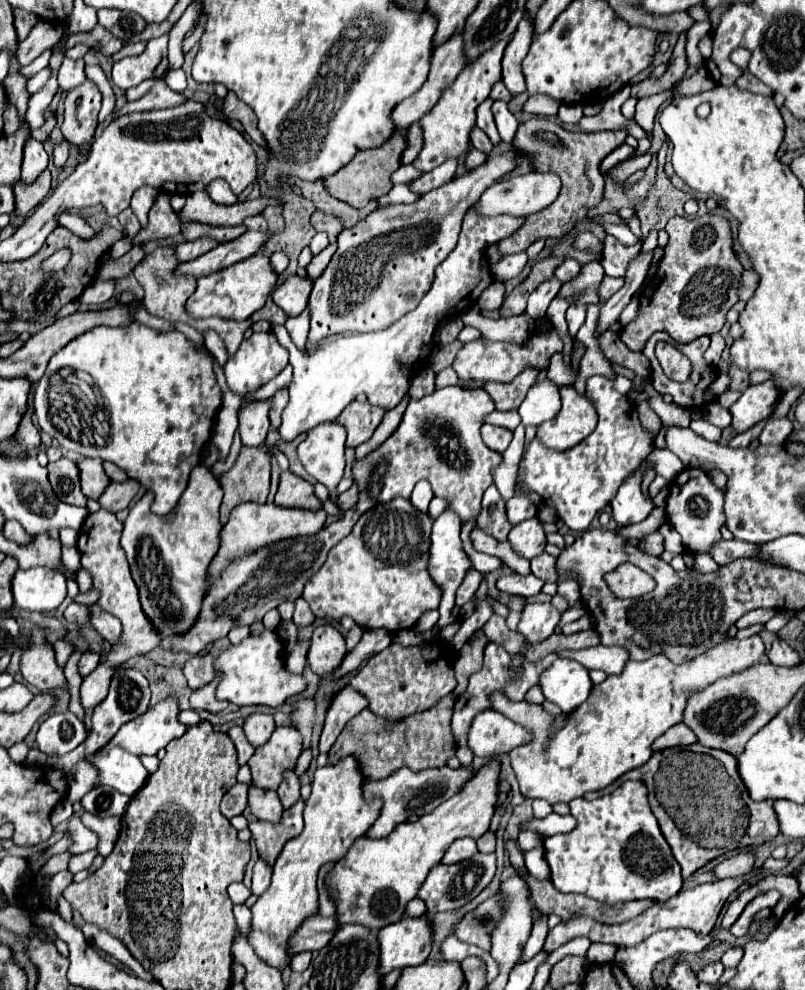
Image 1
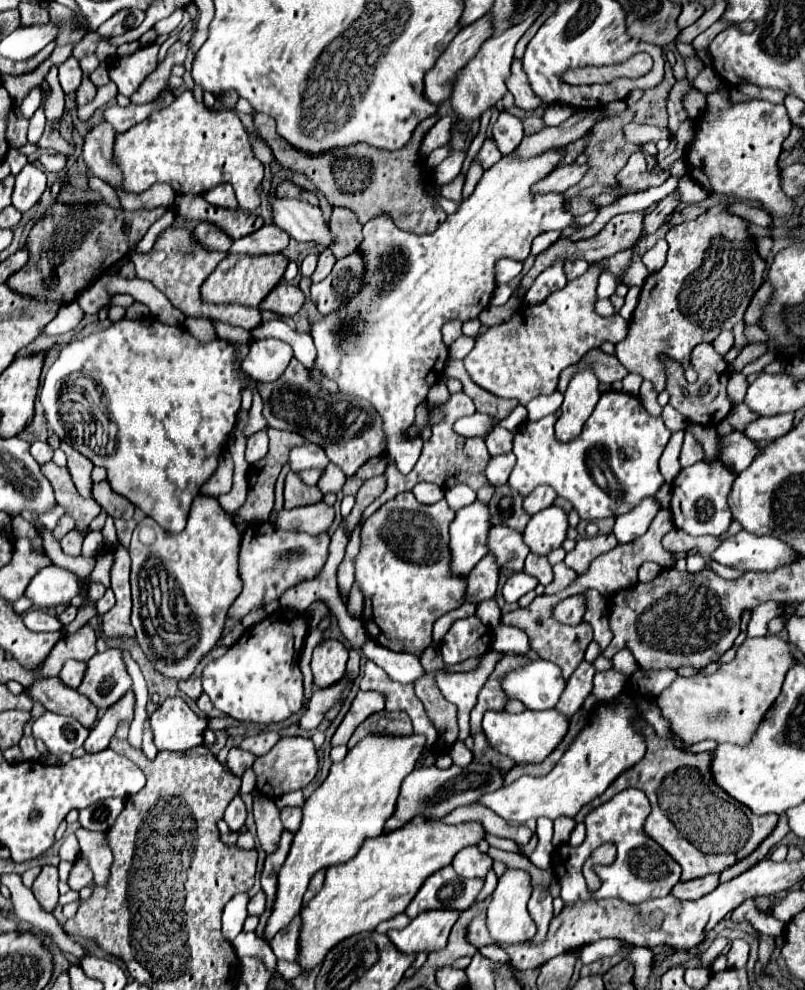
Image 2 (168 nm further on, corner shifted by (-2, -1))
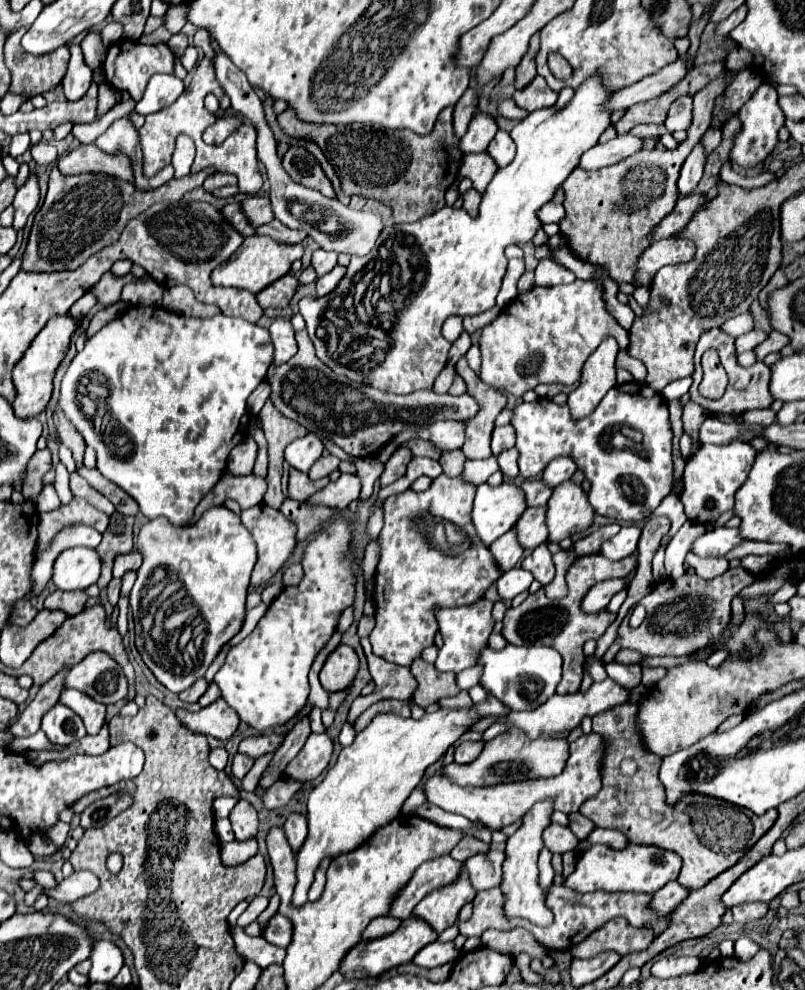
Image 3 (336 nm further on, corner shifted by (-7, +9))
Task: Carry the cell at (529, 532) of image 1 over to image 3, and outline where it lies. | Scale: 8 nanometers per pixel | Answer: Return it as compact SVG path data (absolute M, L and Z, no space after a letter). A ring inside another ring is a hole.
M565 481L553 489L545 517L549 541L559 543L593 523L593 507L587 501L587 493L583 493L579 485Z

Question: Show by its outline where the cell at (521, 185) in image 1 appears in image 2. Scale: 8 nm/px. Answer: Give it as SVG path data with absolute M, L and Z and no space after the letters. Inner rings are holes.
M572 163L572 165L558 167L540 185L536 185L536 191L538 193L548 193L548 191L564 193L566 189L574 187L588 173L588 169L590 169L588 163L580 163L580 165L578 163Z

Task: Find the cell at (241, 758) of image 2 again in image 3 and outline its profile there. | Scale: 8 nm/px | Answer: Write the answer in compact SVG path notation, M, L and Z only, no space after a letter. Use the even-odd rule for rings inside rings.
M237 753L235 759L233 759L233 765L231 765L231 771L233 771L233 775L235 775L237 779L243 779L245 773L251 769L251 765L253 765L253 759L249 759L249 755Z

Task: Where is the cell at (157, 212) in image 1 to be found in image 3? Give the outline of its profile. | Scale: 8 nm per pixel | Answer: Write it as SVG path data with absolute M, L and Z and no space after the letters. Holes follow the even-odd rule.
M55 167L51 171L45 203L35 213L21 269L29 273L55 273L83 265L91 255L107 245L113 245L131 219L141 215L153 203L177 203L187 191L201 187L209 173L213 173L213 169L201 171L197 175L187 175L183 179L171 179L155 191L139 191L129 181L111 175L61 175Z

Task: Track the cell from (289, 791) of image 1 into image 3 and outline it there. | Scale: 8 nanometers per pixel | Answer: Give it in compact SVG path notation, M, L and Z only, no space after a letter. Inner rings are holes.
M291 813L287 817L285 825L283 825L283 831L285 831L287 839L289 839L289 845L297 853L299 851L297 847L301 847L305 837L307 837L307 819L305 819L305 815L303 813Z

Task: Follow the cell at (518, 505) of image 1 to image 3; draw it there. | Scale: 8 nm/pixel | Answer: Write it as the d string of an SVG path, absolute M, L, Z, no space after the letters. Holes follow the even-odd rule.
M557 457L557 459L553 459L553 461L545 467L541 479L543 479L543 483L545 483L547 487L555 489L555 487L561 485L563 481L571 479L571 475L575 473L575 469L577 469L577 467L575 467L575 463L573 463L569 457Z

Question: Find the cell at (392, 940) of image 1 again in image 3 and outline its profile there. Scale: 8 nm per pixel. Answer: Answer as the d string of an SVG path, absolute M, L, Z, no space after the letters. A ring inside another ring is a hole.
M461 871L461 877L457 883L451 883L449 887L441 887L437 891L431 891L413 911L413 917L423 919L427 925L431 925L437 933L445 931L457 921L457 915L461 907L469 901L473 901L475 889L469 883L467 871Z

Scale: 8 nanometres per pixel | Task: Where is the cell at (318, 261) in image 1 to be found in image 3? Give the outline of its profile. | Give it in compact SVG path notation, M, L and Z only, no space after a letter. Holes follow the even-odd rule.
M317 249L313 253L313 259L311 259L311 265L315 267L317 271L317 277L329 273L335 265L337 265L337 253L335 251L325 251L325 249Z

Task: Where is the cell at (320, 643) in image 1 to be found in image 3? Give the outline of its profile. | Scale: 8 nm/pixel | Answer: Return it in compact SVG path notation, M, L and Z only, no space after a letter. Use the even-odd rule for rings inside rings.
M341 643L327 657L327 661L325 661L325 665L323 665L321 673L319 673L321 685L325 687L327 693L347 689L353 683L357 669L359 669L359 657L357 657L357 653L349 645Z

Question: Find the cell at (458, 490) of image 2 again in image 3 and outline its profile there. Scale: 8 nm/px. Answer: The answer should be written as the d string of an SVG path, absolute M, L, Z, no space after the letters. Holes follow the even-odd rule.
M491 457L491 459L485 459L485 461L467 461L465 463L465 469L461 473L461 477L465 481L469 481L471 485L479 487L481 483L487 481L489 475L493 475L497 471L497 461Z

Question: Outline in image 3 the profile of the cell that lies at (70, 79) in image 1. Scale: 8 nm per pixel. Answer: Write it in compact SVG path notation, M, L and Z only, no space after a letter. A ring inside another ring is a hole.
M71 45L69 51L71 51L71 57L69 57L67 71L65 71L65 79L61 81L61 85L63 85L65 97L69 101L77 101L89 89L91 69L87 67L87 63L83 59L83 51L81 51L79 45Z

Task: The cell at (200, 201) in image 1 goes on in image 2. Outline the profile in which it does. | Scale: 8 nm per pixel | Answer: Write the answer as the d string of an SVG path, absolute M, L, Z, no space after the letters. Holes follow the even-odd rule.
M286 181L286 183L280 183L276 187L276 195L278 197L300 197L300 195L304 195L304 189L294 185L294 183L290 183L290 181Z

